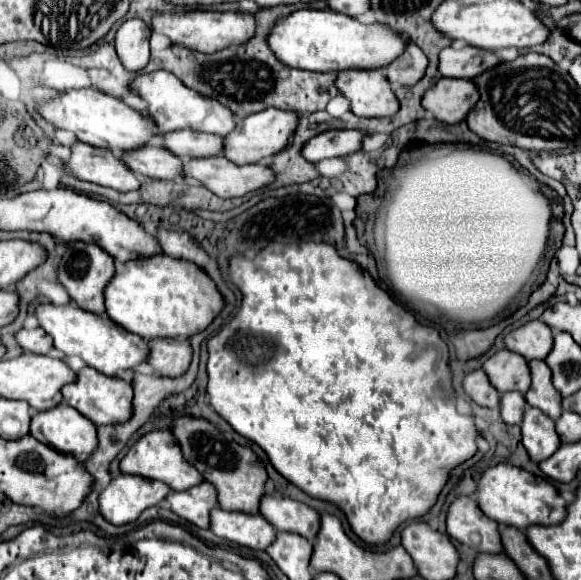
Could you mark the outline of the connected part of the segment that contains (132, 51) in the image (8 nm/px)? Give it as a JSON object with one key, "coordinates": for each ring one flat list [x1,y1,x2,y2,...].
{"coordinates":[[127,19,115,35,115,51,123,69,137,73,149,63,151,29,141,19]]}

